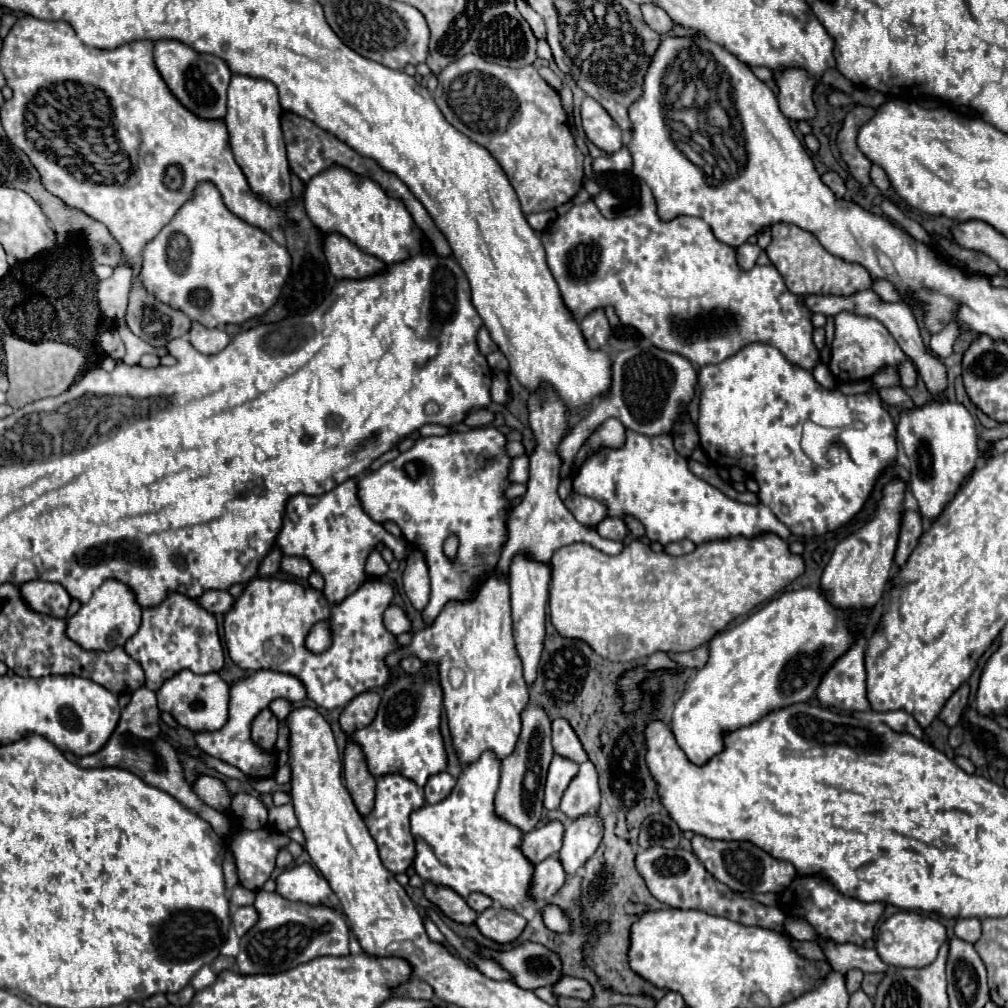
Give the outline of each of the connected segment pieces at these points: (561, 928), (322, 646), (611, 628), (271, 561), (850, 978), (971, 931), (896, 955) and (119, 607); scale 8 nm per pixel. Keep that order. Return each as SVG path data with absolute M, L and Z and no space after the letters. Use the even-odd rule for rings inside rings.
M545 903L543 907L539 907L539 913L541 913L541 917L543 917L543 921L545 921L545 927L547 927L549 931L553 931L553 933L569 933L569 931L571 931L573 921L571 921L569 915L567 915L563 909L559 909L557 905Z
M319 621L309 629L309 633L305 637L305 647L311 653L323 653L323 651L327 651L331 647L331 641L333 641L333 635L331 635L329 623Z
M765 533L761 539L723 539L709 541L695 547L693 553L671 557L667 553L651 553L649 545L635 539L619 555L605 555L587 543L573 543L555 551L551 559L551 591L549 609L551 621L561 635L583 639L593 651L609 661L635 661L649 657L657 651L677 653L691 651L709 643L717 631L723 631L733 619L747 615L763 601L769 601L775 593L785 589L791 581L805 571L803 559L791 555L787 543Z
M273 549L273 551L259 563L257 575L259 575L259 577L271 577L271 575L275 575L275 573L279 571L279 563L281 563L281 555L279 555L279 551Z
M859 969L849 970L845 974L845 984L846 989L849 994L858 990L861 986L861 982L863 980L863 972Z
M959 919L955 923L955 935L961 941L975 943L981 937L981 921L979 919Z
M899 911L881 923L877 939L875 939L875 951L879 953L879 957L887 965L925 967L927 963L935 961L935 955L945 939L947 939L945 927L939 921L935 921L931 917L923 917L923 915L913 913L913 911Z
M107 579L93 593L91 601L81 605L81 609L67 621L67 635L83 649L109 651L119 645L125 645L125 641L137 633L139 625L141 625L141 605L137 603L133 589L117 579Z

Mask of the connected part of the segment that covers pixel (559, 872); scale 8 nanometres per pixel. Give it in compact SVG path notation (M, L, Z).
M547 857L545 861L537 863L537 867L535 867L531 895L535 899L549 899L565 883L565 877L567 875L565 875L565 869L563 869L559 857Z

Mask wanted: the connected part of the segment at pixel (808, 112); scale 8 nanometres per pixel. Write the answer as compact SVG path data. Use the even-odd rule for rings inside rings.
M785 69L777 73L779 85L779 107L785 117L793 121L809 121L815 117L815 105L811 93L815 89L815 79L811 79L803 69Z

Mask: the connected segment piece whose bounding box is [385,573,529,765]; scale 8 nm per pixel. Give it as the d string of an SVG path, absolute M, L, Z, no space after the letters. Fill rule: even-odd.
M489 573L487 579L479 583L473 599L447 603L435 623L415 633L409 645L391 651L385 657L385 665L395 667L405 657L439 665L443 705L453 745L463 765L473 763L487 749L495 751L499 759L515 749L521 731L519 711L523 711L529 701L529 689L523 683L519 655L515 655L507 579L497 579L495 573ZM453 667L465 673L459 689L453 689L449 683L449 669Z

